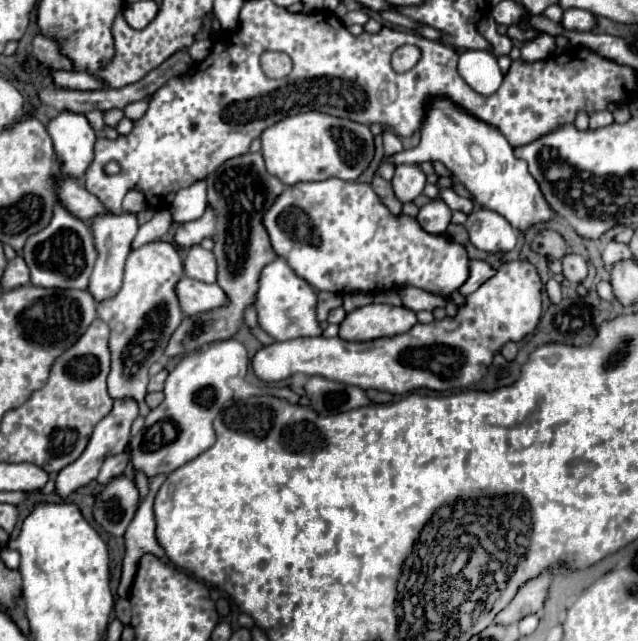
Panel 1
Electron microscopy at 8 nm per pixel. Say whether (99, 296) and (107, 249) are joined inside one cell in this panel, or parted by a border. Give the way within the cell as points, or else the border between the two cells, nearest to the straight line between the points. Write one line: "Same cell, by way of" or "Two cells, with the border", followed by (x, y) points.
Same cell, by way of (98, 272)

